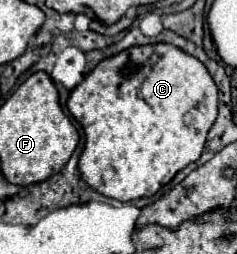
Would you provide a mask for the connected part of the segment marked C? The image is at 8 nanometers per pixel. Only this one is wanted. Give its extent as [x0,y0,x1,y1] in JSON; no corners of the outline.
[68,43,218,201]

